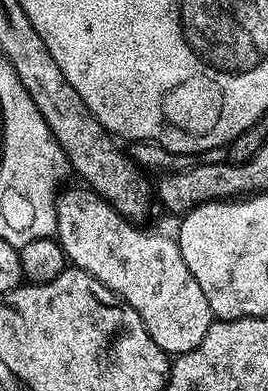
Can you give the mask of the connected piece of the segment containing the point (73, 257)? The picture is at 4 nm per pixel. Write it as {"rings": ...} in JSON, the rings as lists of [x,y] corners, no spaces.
{"rings":[[[66,188],[57,199],[55,237],[61,242],[66,258],[76,268],[99,279],[99,283],[117,294],[124,304],[130,305],[139,315],[139,319],[143,319],[151,339],[155,339],[155,343],[164,353],[176,355],[199,347],[199,343],[203,343],[203,335],[207,335],[215,318],[207,303],[207,295],[203,295],[199,283],[195,283],[195,275],[191,275],[187,263],[183,263],[183,255],[176,240],[172,236],[160,237],[157,233],[144,233],[134,222],[118,215],[92,189],[80,188]]]}

